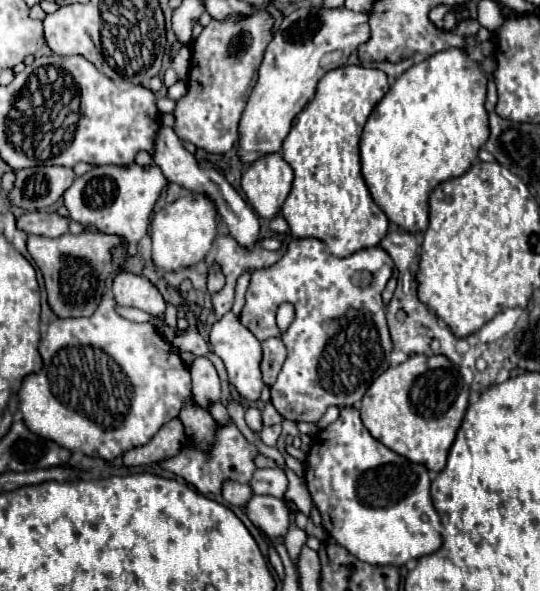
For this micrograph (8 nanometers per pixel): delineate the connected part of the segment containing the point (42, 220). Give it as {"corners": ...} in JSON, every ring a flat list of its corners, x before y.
{"corners":[[25,212,17,218,17,228,27,234,59,238,61,232,67,232,67,222,55,212]]}

